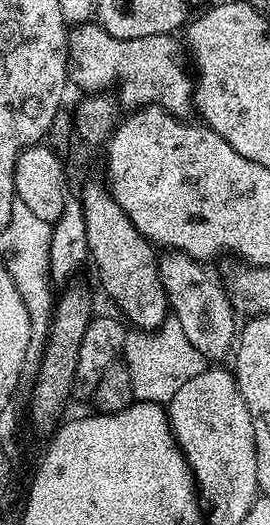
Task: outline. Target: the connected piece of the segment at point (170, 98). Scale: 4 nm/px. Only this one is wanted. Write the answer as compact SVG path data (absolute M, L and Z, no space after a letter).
M97 24L75 25L68 34L69 81L83 86L86 92L102 92L110 88L106 86L118 82L117 97L123 107L157 104L169 114L189 115L186 113L191 113L194 105L192 74L184 61L183 43L176 39L174 34L114 38Z

